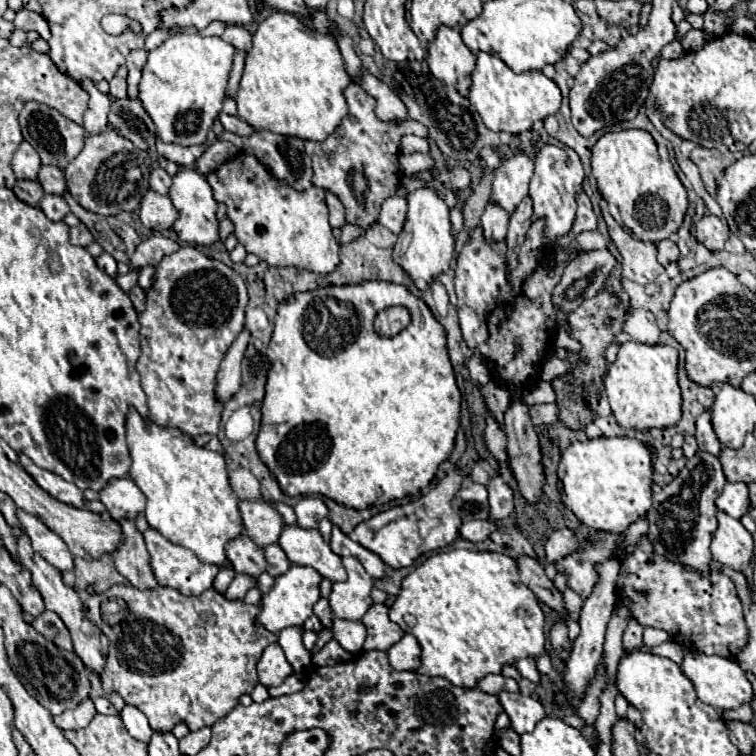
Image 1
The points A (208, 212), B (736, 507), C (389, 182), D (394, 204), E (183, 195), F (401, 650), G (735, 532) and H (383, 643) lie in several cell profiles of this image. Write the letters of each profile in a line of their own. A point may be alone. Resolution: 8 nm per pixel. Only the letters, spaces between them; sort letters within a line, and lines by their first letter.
A E
B
C
D
F
G
H

